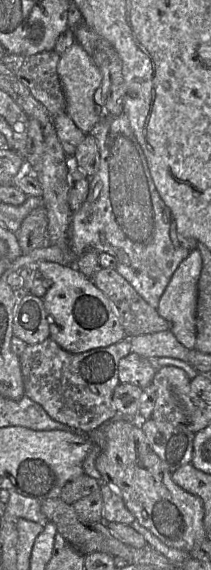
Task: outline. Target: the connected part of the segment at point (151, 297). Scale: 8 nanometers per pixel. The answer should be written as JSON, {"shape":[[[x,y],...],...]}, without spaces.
{"shape":[[[122,113],[119,116],[113,118],[112,120],[101,120],[92,132],[92,134],[95,136],[99,148],[100,166],[97,173],[89,178],[89,192],[85,202],[82,204],[81,208],[77,212],[73,213],[70,228],[70,249],[75,256],[80,256],[87,249],[96,249],[100,253],[105,252],[114,256],[117,259],[115,270],[130,283],[130,285],[136,290],[136,292],[149,305],[157,309],[157,306],[159,305],[159,300],[166,286],[168,285],[173,273],[175,272],[179,264],[189,255],[190,251],[185,248],[175,247],[170,239],[169,229],[172,220],[171,211],[160,197],[154,185],[154,182],[149,172],[145,155],[131,129],[127,115]]]}

